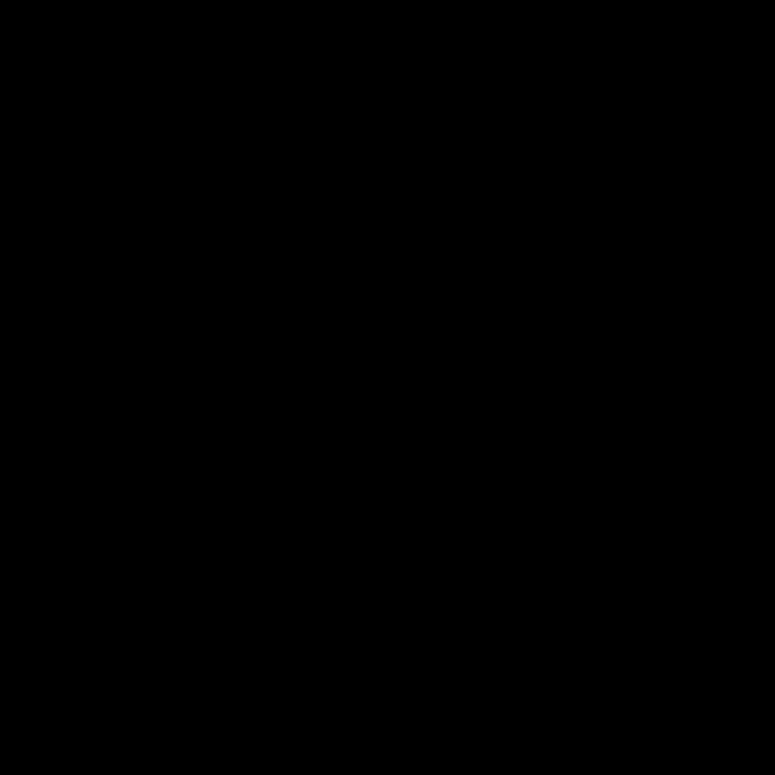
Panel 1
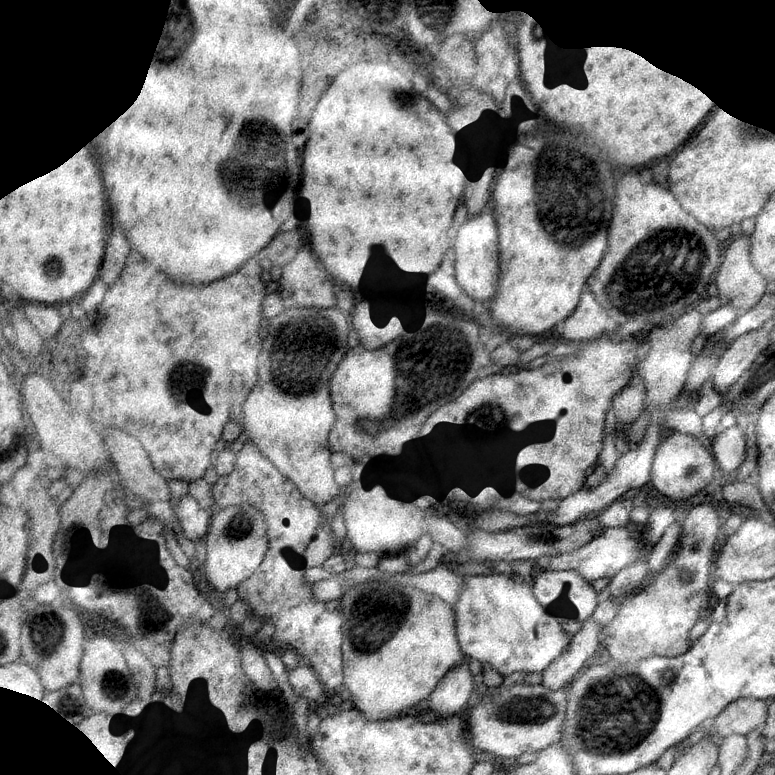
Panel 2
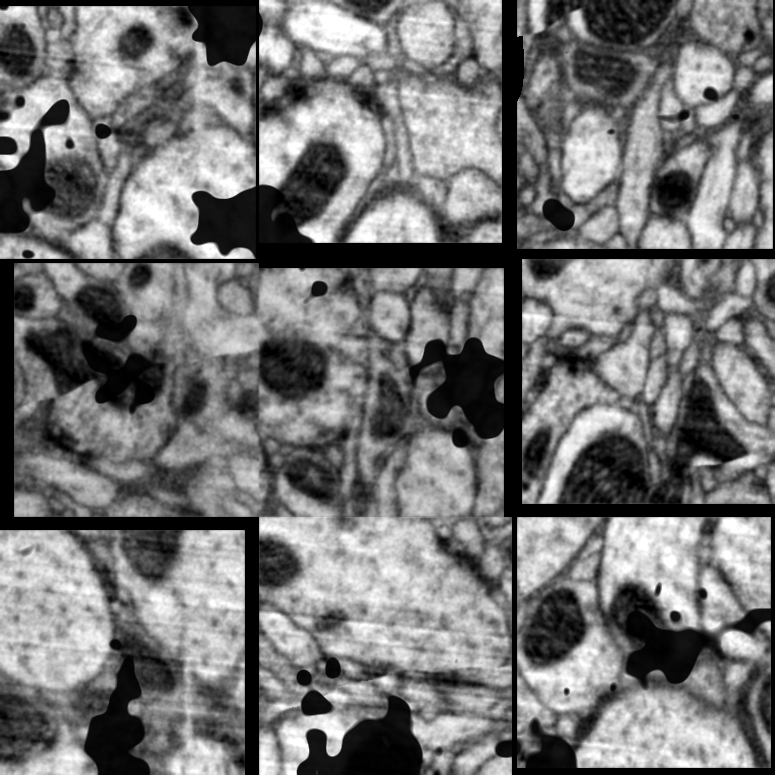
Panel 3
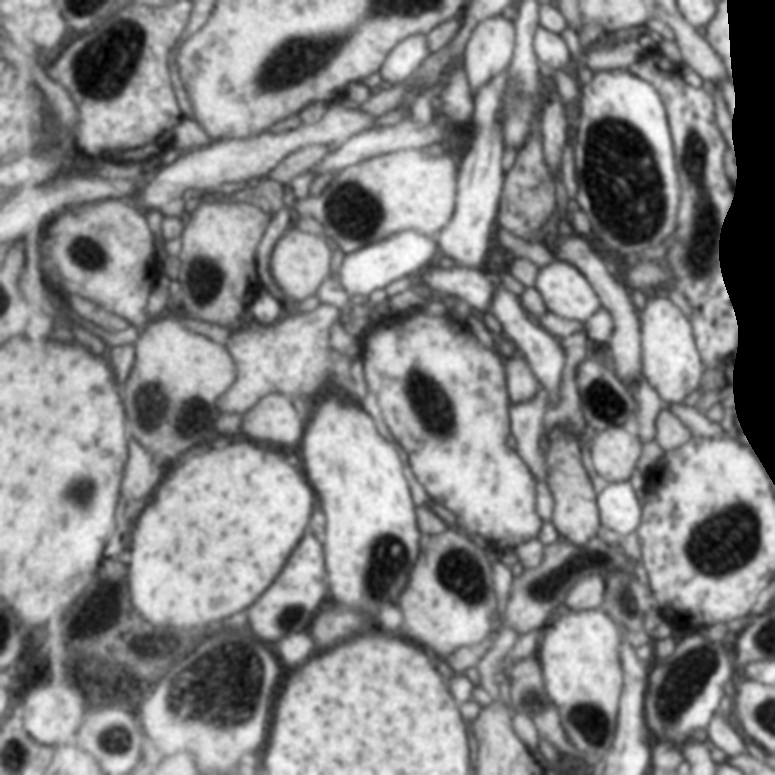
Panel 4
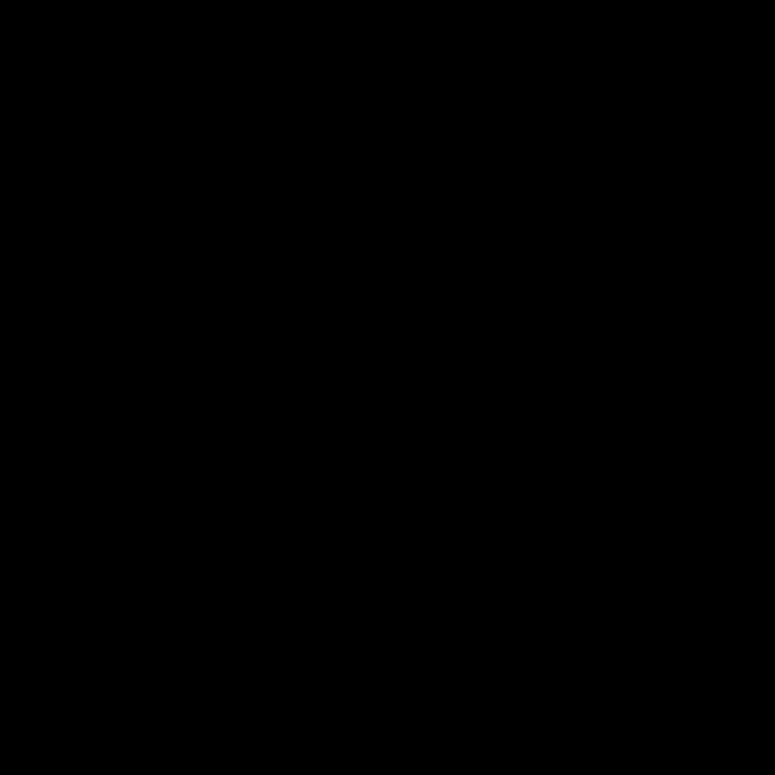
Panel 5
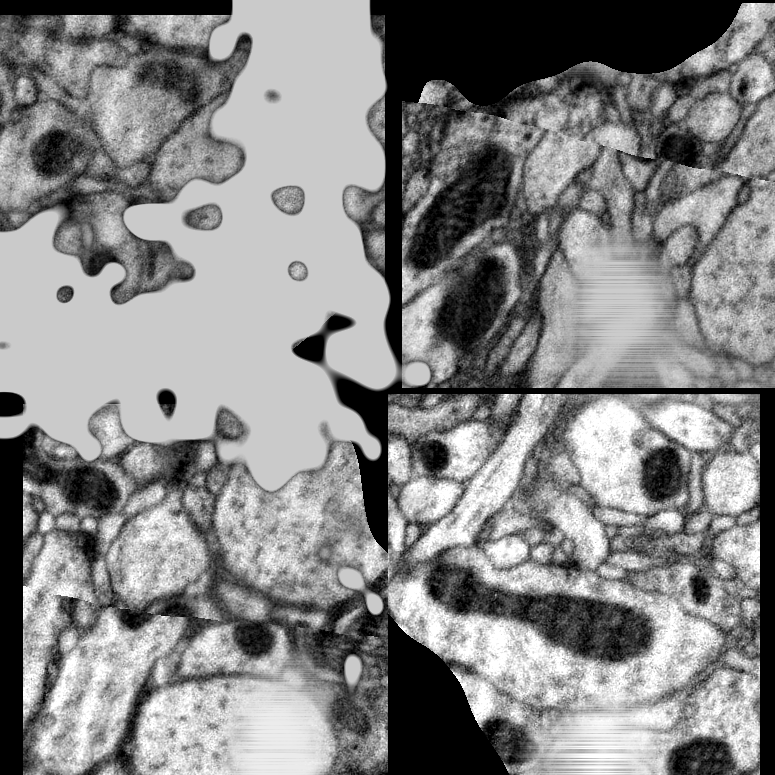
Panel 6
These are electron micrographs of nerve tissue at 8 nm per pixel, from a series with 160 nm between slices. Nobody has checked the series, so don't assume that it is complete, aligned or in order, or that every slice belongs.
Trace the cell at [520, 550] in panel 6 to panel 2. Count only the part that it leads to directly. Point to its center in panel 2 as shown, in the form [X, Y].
[398, 768]

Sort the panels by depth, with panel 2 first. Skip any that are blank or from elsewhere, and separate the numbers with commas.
2, 3, 4, 6

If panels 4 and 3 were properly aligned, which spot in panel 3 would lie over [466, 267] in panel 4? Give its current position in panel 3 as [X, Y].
[271, 47]

